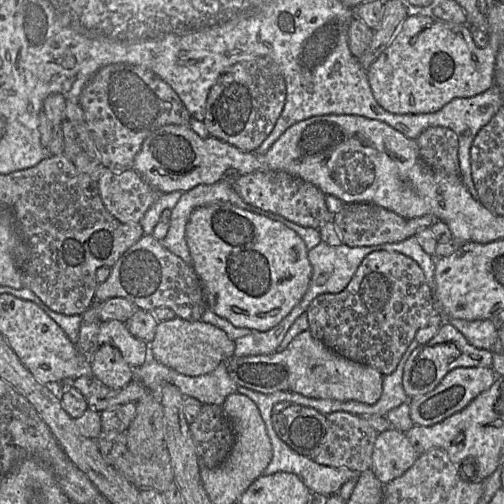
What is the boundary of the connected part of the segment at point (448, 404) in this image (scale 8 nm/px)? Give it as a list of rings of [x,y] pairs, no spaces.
[[[457,367],[449,371],[432,391],[409,399],[412,422],[414,425],[431,426],[443,421],[490,388],[497,376],[491,367]]]

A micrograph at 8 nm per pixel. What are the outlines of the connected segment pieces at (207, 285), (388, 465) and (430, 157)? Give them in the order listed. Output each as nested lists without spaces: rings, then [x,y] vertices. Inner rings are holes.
[[[212,203],[191,213],[185,236],[208,308],[235,327],[270,330],[308,289],[312,277],[308,249],[301,237],[281,222],[229,203]]]
[[[390,428],[377,435],[372,452],[371,469],[385,485],[404,474],[418,457],[419,453],[405,433]]]
[[[445,127],[425,129],[416,139],[422,160],[436,171],[460,176],[457,134]]]

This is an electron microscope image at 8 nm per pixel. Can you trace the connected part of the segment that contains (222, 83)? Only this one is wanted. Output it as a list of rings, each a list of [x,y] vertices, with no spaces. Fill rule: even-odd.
[[[259,57],[238,62],[221,74],[211,87],[203,123],[209,136],[244,152],[255,152],[273,130],[286,100],[286,84],[277,65]]]

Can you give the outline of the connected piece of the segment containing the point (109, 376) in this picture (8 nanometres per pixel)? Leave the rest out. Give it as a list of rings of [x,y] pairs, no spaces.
[[[102,345],[96,350],[88,372],[112,389],[121,389],[134,379],[134,369],[124,360],[120,351],[110,345]]]

